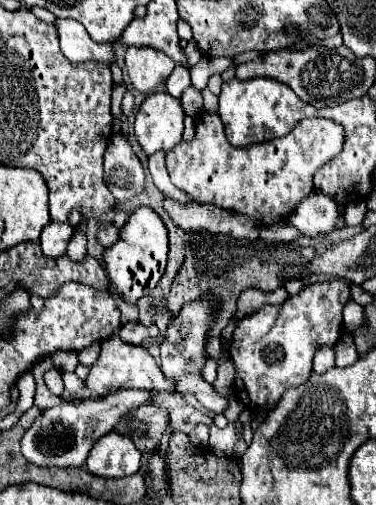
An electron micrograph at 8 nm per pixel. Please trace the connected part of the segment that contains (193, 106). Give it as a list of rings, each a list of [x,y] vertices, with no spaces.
[[[187,87],[187,91],[181,97],[181,105],[185,109],[185,135],[183,135],[183,139],[191,139],[191,135],[195,133],[195,115],[199,111],[203,111],[203,97],[197,89]]]

